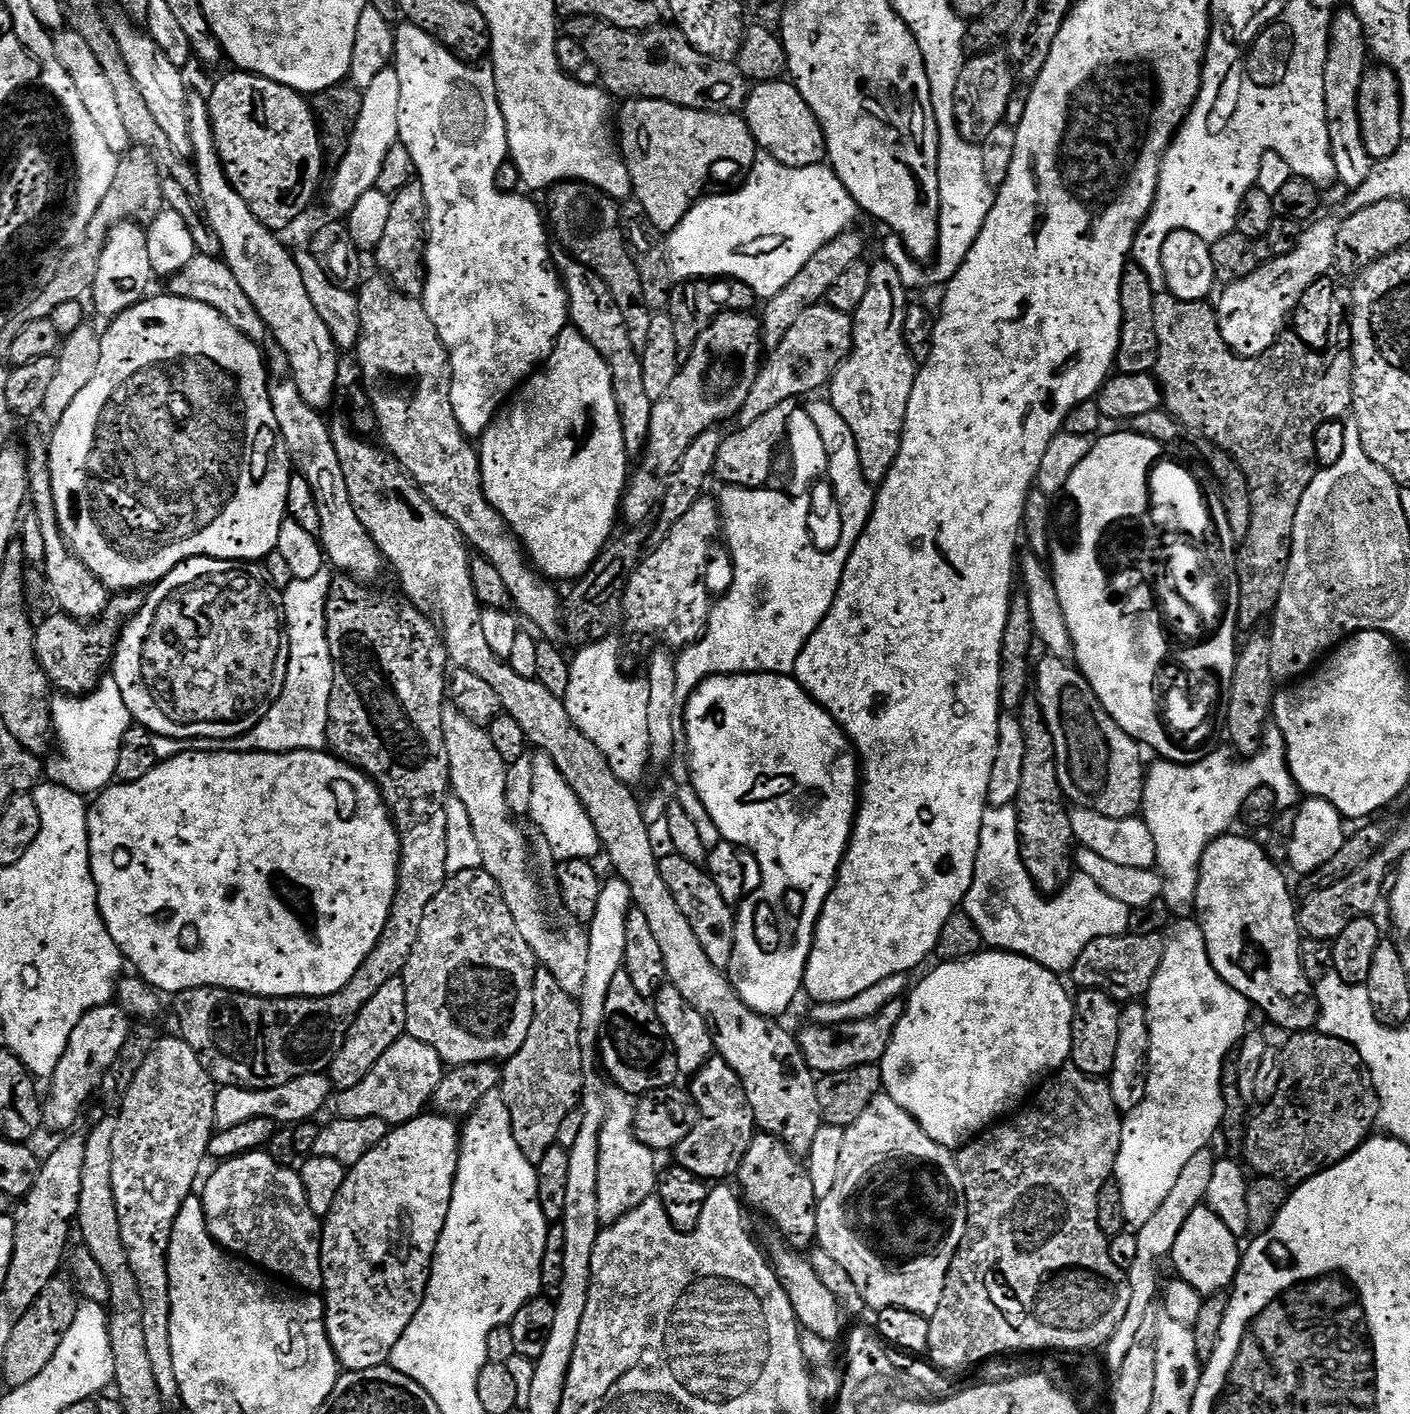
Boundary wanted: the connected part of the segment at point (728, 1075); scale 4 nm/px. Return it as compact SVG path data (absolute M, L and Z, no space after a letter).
M718 1054L712 1055L690 1080L692 1100L700 1111L700 1121L694 1126L689 1136L674 1149L675 1163L681 1168L690 1170L690 1174L700 1176L705 1182L724 1182L727 1176L735 1177L742 1166L742 1158L746 1158L746 1150L750 1150L750 1142L758 1135L756 1119L750 1110L750 1102L746 1098L746 1090L734 1074L730 1062L726 1062Z

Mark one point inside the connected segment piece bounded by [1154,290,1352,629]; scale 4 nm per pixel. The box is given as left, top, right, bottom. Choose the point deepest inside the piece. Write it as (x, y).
(1264, 410)

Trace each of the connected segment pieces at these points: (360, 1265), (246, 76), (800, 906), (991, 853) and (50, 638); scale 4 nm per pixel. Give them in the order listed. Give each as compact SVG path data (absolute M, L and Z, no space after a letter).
M421 1114L415 1116L410 1122L395 1125L389 1131L385 1140L366 1158L351 1165L347 1169L342 1190L338 1190L338 1198L332 1207L332 1213L323 1217L322 1231L320 1233L320 1257L322 1258L322 1270L324 1271L324 1325L328 1331L328 1341L336 1355L337 1365L345 1372L361 1372L362 1370L374 1370L383 1368L391 1361L394 1346L398 1346L398 1338L406 1334L406 1326L410 1326L410 1318L418 1314L418 1306L422 1306L428 1276L432 1272L432 1255L436 1252L438 1238L442 1234L442 1226L446 1226L446 1214L450 1214L450 1202L454 1190L454 1178L458 1170L458 1158L460 1157L460 1138L462 1128L453 1117L439 1114Z
M231 70L212 88L212 93L207 93L206 99L208 109L210 110L210 122L214 130L214 140L216 142L216 152L220 155L221 162L224 163L224 169L228 175L229 182L234 186L234 190L238 195L246 201L250 206L250 210L254 213L267 228L273 230L281 230L280 228L288 228L308 207L312 204L312 199L316 196L316 187L320 184L320 175L324 172L324 160L326 161L326 153L324 147L320 145L320 125L318 117L312 110L311 103L301 93L296 92L293 88L282 86L278 82L268 80L265 76L255 76L252 72L243 70Z
M737 672L734 676L711 676L710 679L702 681L688 699L688 705L682 709L682 731L688 736L687 755L692 755L690 784L696 788L702 806L714 820L714 825L723 839L740 848L749 848L756 855L762 874L758 890L747 896L736 912L734 958L730 958L730 966L726 969L727 978L734 986L738 998L742 998L742 1002L746 1002L750 1010L769 1018L780 1018L795 1002L796 995L801 995L806 962L812 949L812 935L816 933L820 911L832 892L836 874L840 871L840 863L844 861L844 851L848 849L848 840L852 836L852 826L856 823L858 793L862 787L862 769L858 757L852 741L840 729L836 719L800 685L800 681L792 676L779 676L773 672Z
M1012 806L989 807L984 813L974 878L962 910L978 926L980 939L989 949L1025 956L1057 974L1071 973L1078 954L1090 942L1125 935L1130 911L1078 871L1073 871L1068 883L1051 898L1041 892L1020 857L1016 809Z
M129 590L113 595L98 622L84 623L59 610L36 624L36 657L53 689L70 696L83 696L96 687L105 675L116 650L118 633L126 623L124 604L129 610L141 603L139 591Z

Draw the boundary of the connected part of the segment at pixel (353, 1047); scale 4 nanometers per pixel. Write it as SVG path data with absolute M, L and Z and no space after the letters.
M397 978L386 982L386 986L382 986L382 990L378 990L378 994L374 994L374 998L370 998L354 1018L342 1042L342 1050L338 1050L330 1069L333 1085L340 1090L358 1086L358 1082L370 1074L374 1062L378 1062L378 1058L382 1058L382 1054L386 1054L386 1050L390 1050L390 1046L394 1046L394 1042L398 1042L407 1030L406 986L403 979Z

